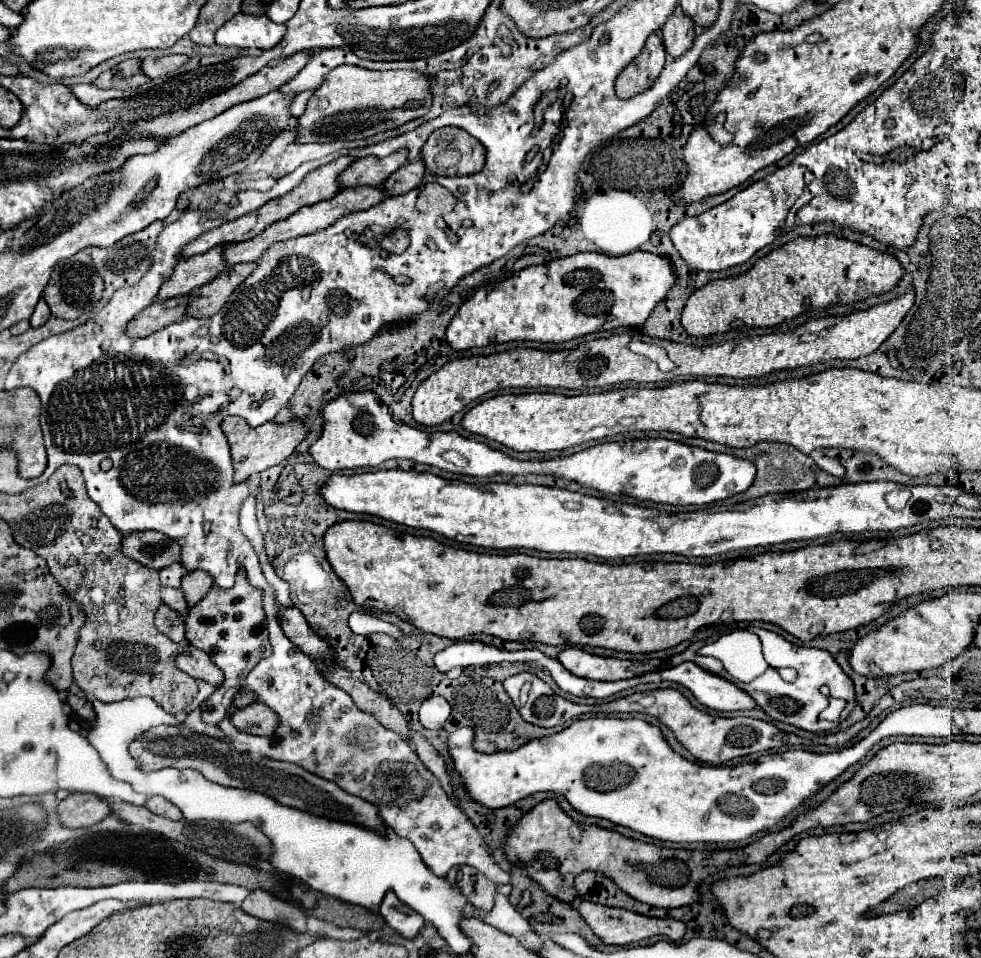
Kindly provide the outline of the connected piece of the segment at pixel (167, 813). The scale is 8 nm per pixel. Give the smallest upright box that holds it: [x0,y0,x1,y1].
[147,797,183,819]

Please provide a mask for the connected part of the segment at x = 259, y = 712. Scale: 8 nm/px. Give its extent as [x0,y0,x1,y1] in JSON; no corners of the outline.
[231,701,279,737]

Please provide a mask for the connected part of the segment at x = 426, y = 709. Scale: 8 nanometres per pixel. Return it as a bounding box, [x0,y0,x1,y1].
[419,697,445,729]

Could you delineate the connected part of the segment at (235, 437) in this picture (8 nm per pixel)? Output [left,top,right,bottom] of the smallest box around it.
[221,417,309,483]

